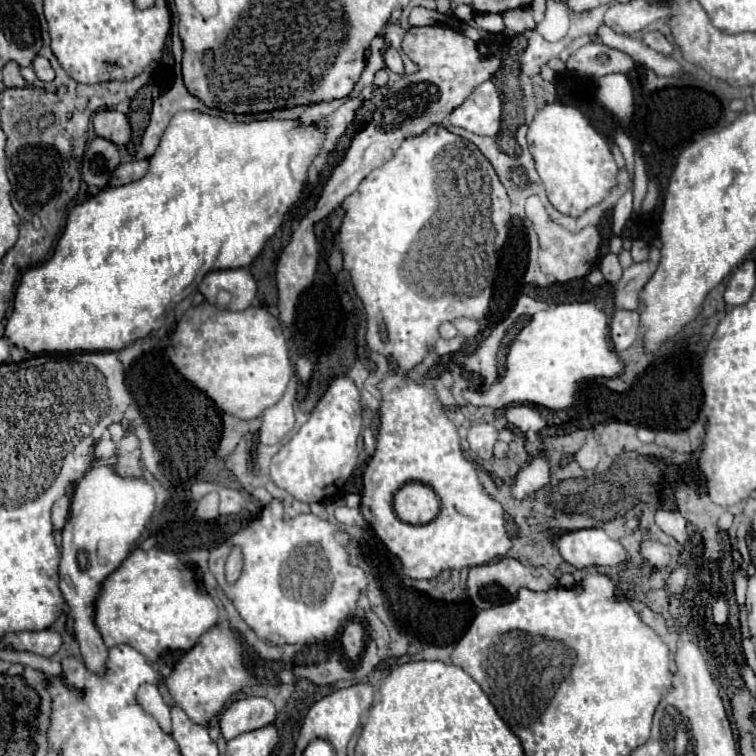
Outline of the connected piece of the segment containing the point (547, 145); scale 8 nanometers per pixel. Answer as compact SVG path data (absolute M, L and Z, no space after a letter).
M563 103L539 109L529 125L527 141L547 199L559 213L577 219L589 207L599 205L617 187L619 167L607 147L607 139L591 127L579 109Z

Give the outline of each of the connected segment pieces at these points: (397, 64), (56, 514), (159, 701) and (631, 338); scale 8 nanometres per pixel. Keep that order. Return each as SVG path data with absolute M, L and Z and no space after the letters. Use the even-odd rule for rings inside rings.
M389 49L389 51L385 53L385 63L387 63L387 67L389 67L393 73L403 75L403 61L401 61L401 55L399 55L395 49Z
M69 491L65 497L61 497L61 499L53 505L53 509L51 509L54 531L61 531L63 525L65 525L65 521L67 521L67 517L69 517L69 497L71 497L71 491Z
M141 685L137 693L138 702L159 721L161 729L165 733L171 733L171 717L169 717L169 707L163 703L163 697L157 689L157 685Z
M625 309L615 311L611 321L611 341L617 353L629 349L637 341L639 327L641 327L641 321L637 311L625 311Z

